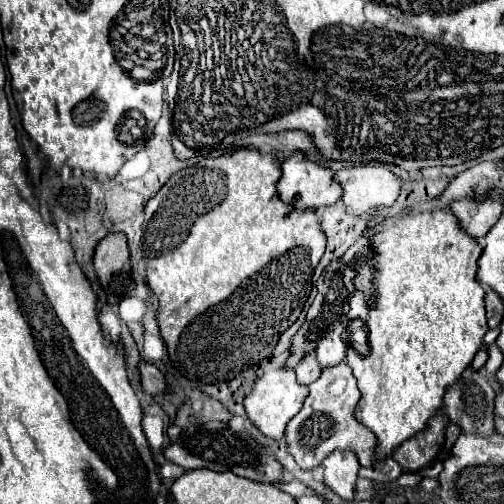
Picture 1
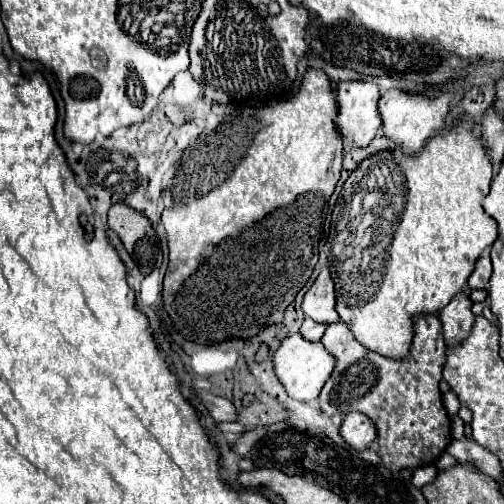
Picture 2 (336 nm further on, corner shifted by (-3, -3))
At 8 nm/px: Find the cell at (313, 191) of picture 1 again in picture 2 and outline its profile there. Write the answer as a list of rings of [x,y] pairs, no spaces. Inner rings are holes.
[[[346,81],[336,89],[336,127],[344,139],[344,147],[364,149],[380,129],[376,103],[380,99],[378,85],[366,81]]]

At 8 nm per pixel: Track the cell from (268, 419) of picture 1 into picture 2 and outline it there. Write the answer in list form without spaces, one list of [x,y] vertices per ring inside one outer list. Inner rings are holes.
[[[300,333],[290,335],[282,341],[278,351],[274,353],[274,373],[278,381],[284,385],[288,397],[304,403],[314,403],[320,389],[334,369],[334,357],[324,349],[322,343],[310,343]]]

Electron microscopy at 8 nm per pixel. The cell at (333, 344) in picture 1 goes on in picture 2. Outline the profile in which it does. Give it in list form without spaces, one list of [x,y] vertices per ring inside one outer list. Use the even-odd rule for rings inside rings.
[[[328,267],[322,269],[322,273],[318,275],[318,279],[314,281],[314,285],[310,287],[310,291],[304,297],[302,303],[302,311],[306,313],[306,317],[314,319],[316,323],[338,323],[340,317],[334,309],[336,305],[336,291],[334,291],[334,281],[330,277]]]

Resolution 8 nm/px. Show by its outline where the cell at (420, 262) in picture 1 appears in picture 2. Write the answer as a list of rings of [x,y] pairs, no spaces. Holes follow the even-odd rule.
[[[462,117],[458,127],[428,139],[420,153],[408,155],[400,149],[376,153],[362,161],[346,179],[332,213],[330,237],[324,251],[328,255],[330,275],[336,283],[336,311],[340,319],[348,323],[356,341],[388,359],[408,359],[414,317],[438,317],[440,307],[446,307],[454,295],[468,289],[468,277],[472,275],[476,261],[484,249],[492,247],[498,235],[496,221],[482,209],[492,177],[494,169],[486,149],[482,147],[480,137],[472,137],[468,117]]]

